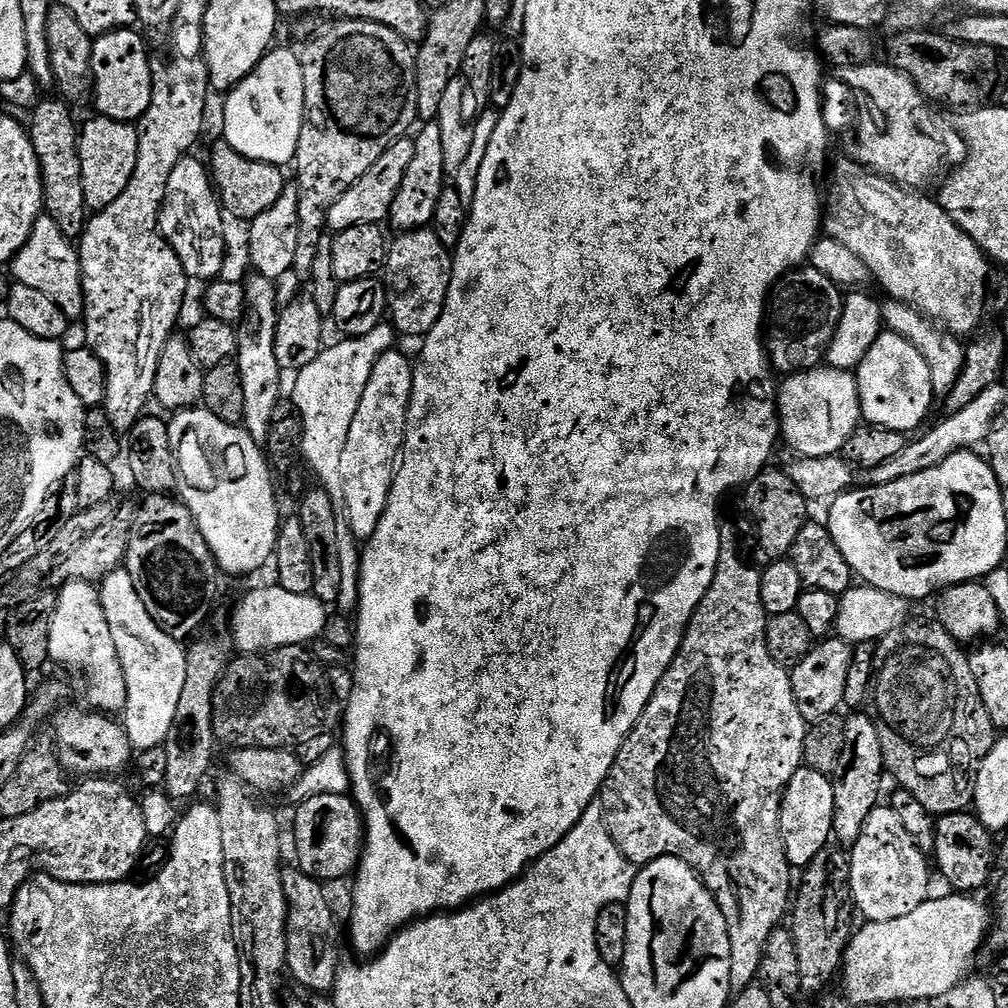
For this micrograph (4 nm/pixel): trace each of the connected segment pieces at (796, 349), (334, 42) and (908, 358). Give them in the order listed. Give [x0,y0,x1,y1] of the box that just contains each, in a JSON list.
[[764,266,845,376],[294,18,418,275],[854,331,934,430]]

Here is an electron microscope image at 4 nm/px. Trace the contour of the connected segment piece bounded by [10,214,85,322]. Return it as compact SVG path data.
M42 214L36 220L32 237L13 258L10 272L15 283L34 286L34 290L42 290L42 294L50 294L50 298L54 298L54 302L58 302L58 306L62 306L69 321L76 322L83 317L85 309L84 275L80 265L80 253L73 237L67 236L60 230L58 222L54 222L54 218Z

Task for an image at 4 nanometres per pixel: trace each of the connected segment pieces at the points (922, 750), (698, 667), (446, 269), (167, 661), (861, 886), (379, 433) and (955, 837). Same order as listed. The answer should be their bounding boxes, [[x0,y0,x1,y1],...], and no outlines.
[[874,622,998,814],[599,526,810,993],[386,228,454,338],[98,566,188,753],[848,806,929,924],[342,350,414,542],[934,811,997,894]]

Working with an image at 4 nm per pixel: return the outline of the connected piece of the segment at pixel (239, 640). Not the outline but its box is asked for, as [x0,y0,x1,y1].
[232,586,328,654]

